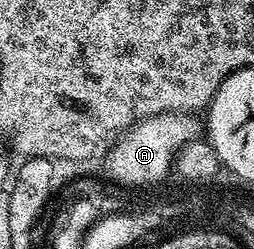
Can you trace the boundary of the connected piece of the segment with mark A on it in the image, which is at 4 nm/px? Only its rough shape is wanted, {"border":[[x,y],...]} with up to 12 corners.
{"border":[[158,114],[105,155],[110,181],[162,183],[200,137],[191,114]]}

